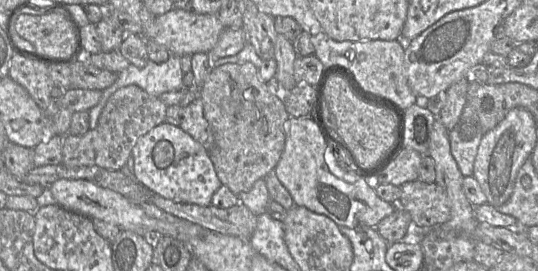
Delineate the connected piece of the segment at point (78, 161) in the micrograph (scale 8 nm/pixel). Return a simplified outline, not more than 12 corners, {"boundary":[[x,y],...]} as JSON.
{"boundary":[[136,85],[108,98],[94,129],[65,135],[61,164],[121,170],[167,107]]}

